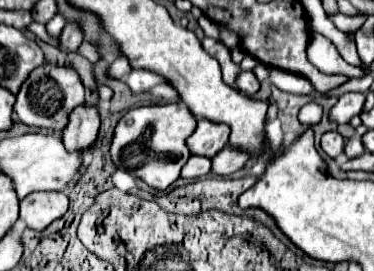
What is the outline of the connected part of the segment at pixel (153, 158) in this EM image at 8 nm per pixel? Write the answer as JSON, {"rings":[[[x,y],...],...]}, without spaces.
{"rings":[[[169,103],[169,105],[145,105],[145,107],[131,109],[131,111],[127,111],[121,117],[121,121],[115,127],[113,141],[111,141],[111,149],[109,149],[111,159],[113,159],[115,167],[133,173],[141,181],[145,181],[149,187],[163,191],[163,189],[167,189],[179,177],[181,167],[189,159],[189,149],[185,147],[185,139],[193,133],[195,123],[197,123],[195,117],[189,113],[189,109],[185,105]]]}

